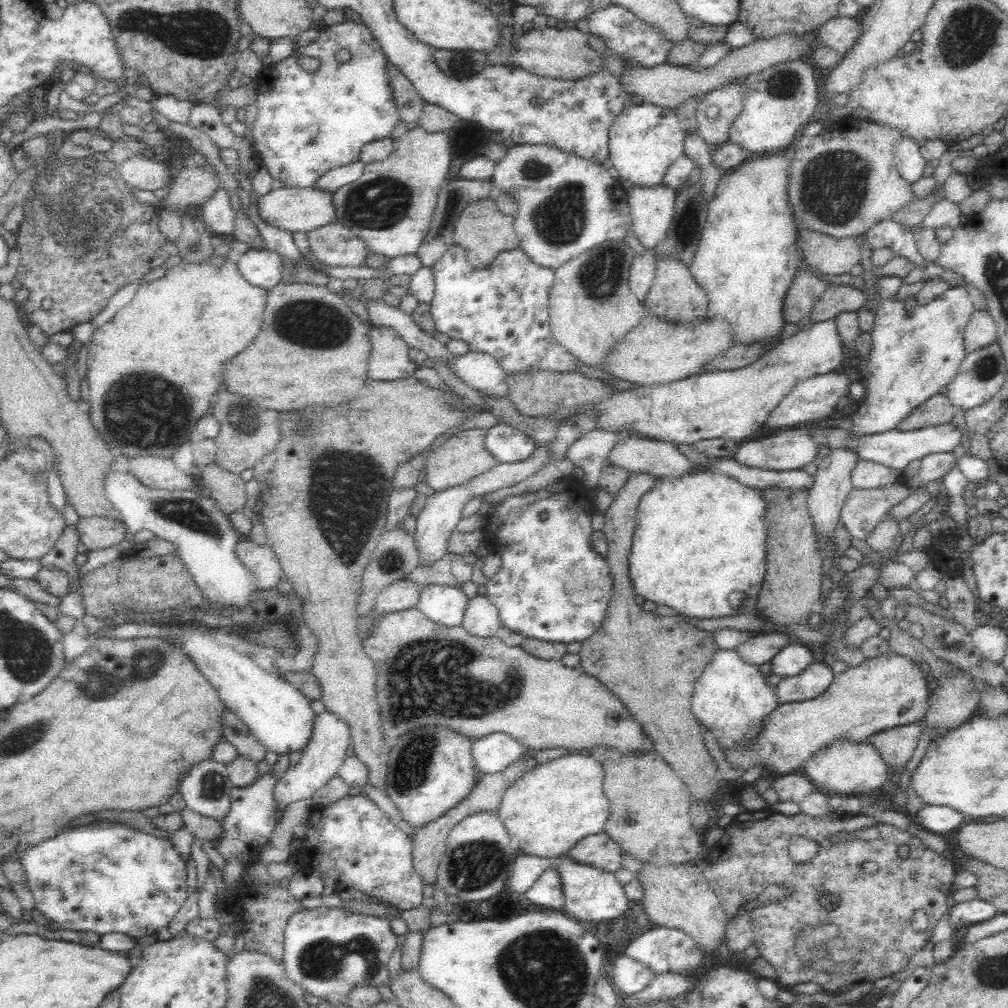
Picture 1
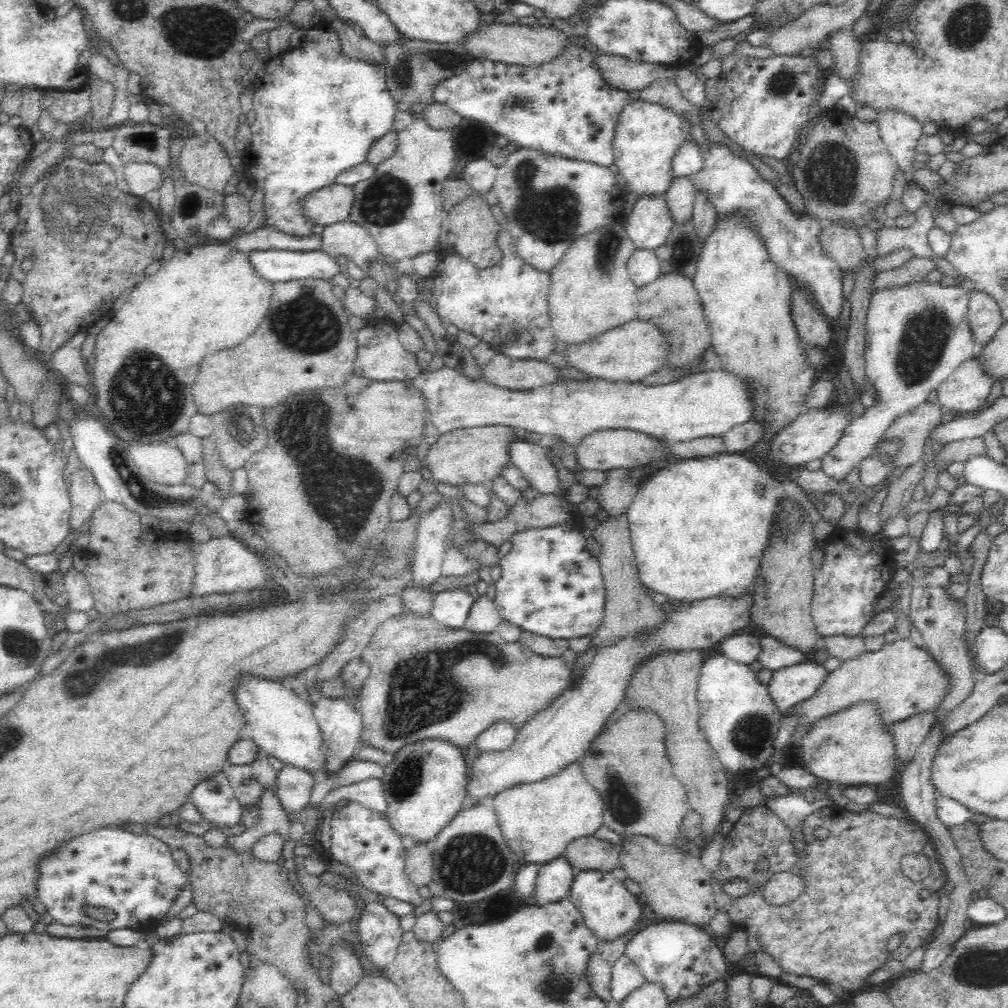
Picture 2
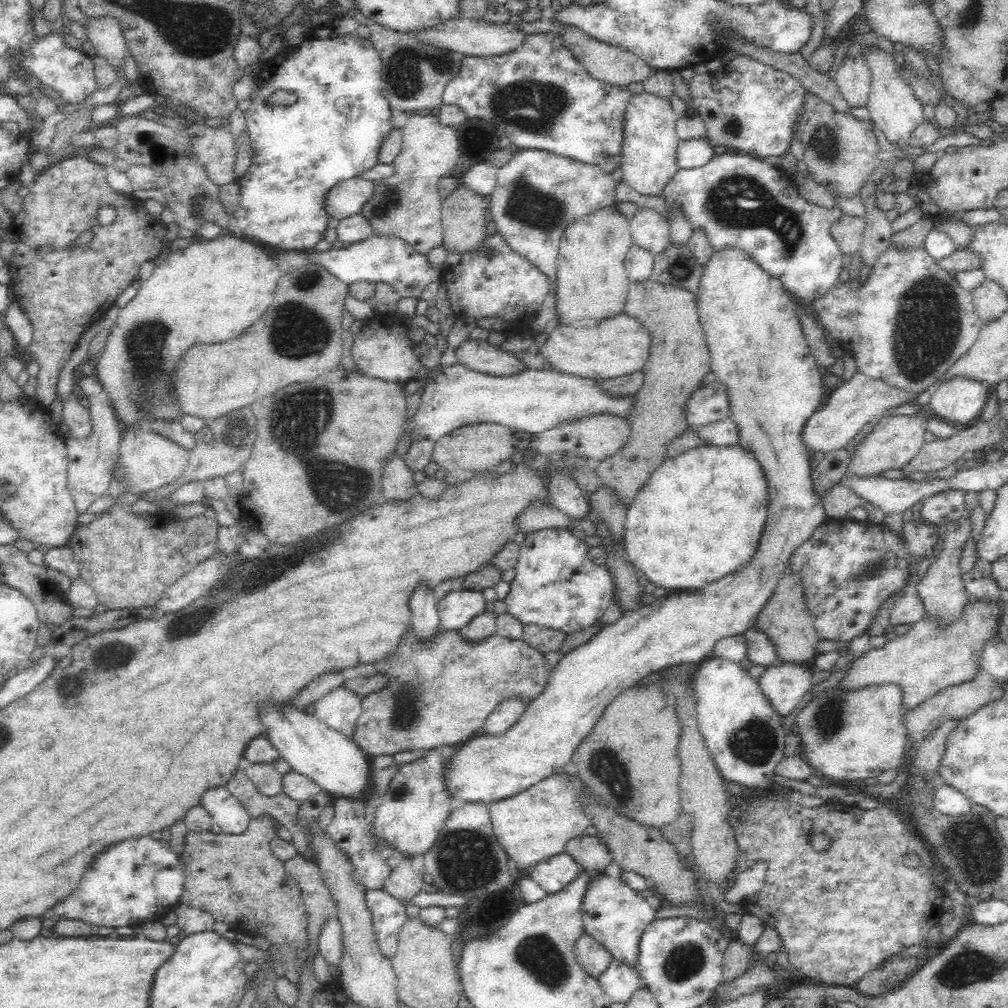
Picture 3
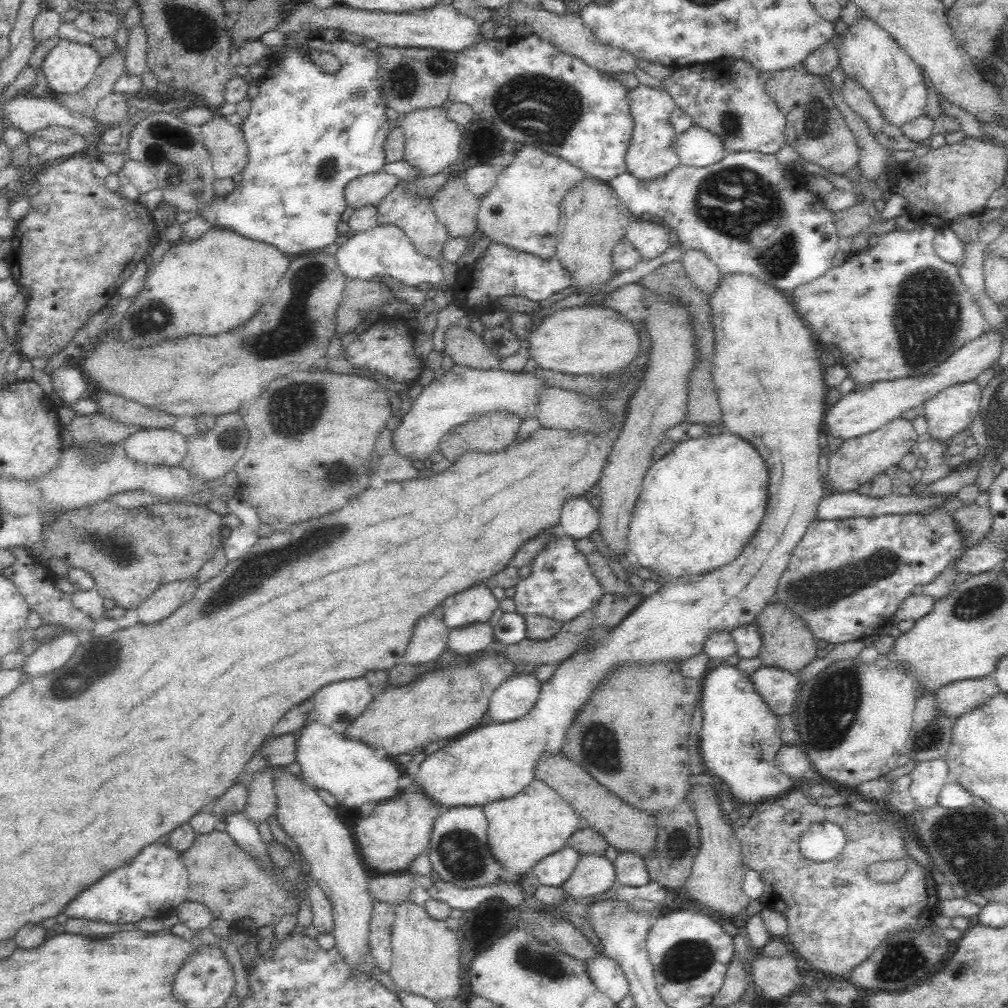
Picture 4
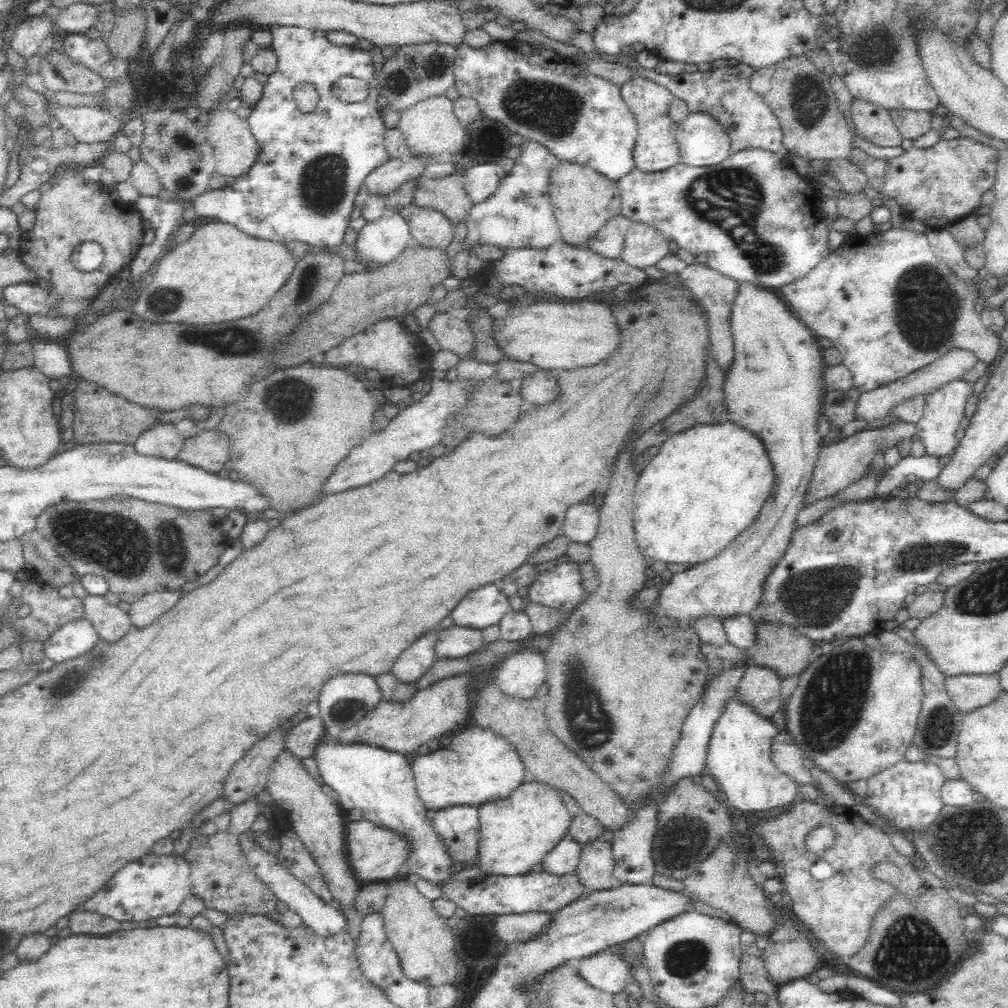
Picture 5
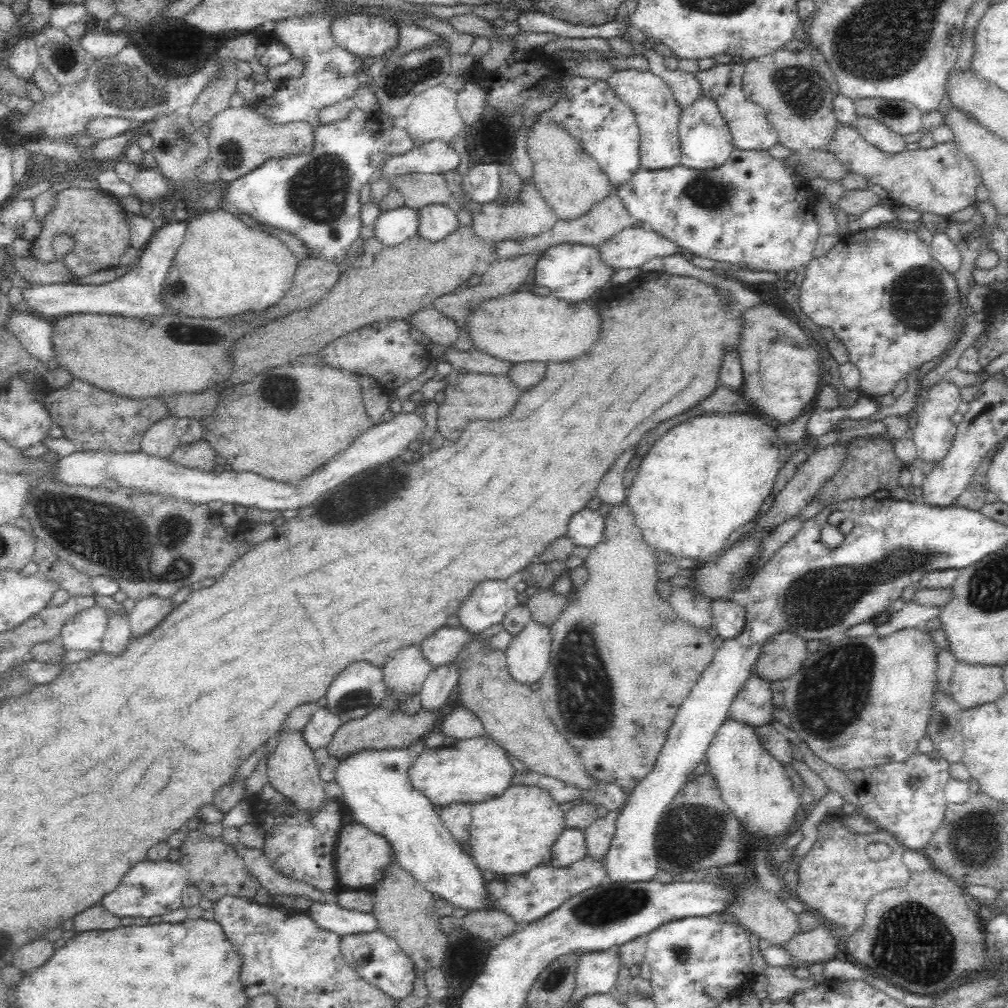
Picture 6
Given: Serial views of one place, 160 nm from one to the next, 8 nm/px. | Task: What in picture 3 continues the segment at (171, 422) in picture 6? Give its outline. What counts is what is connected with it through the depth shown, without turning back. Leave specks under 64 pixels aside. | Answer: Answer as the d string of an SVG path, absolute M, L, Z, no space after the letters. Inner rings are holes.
M136 426L125 428L119 442L119 464L108 485L107 495L116 499L124 492L150 492L174 482L182 474L188 460L188 449L156 432L144 432Z

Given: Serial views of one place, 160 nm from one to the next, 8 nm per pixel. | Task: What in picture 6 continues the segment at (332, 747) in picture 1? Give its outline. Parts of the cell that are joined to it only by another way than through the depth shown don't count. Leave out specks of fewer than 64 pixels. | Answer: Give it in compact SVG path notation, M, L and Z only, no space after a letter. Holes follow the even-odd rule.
M357 660L342 670L328 687L326 707L336 712L343 723L367 716L372 710L380 706L384 698L385 684L382 669L366 660Z

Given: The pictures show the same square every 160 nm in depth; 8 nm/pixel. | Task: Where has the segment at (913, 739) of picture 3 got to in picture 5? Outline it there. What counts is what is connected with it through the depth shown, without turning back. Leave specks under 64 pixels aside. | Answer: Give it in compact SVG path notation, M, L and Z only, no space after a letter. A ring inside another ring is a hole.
M997 673L946 675L945 685L954 705L963 714L987 706L1004 692Z

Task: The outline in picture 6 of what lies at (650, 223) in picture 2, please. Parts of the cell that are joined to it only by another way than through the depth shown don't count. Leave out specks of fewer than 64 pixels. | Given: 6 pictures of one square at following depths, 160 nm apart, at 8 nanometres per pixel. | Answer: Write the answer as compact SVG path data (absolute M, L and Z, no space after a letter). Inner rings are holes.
M627 227L596 247L600 263L619 269L642 268L650 258L676 254L677 245L642 227Z

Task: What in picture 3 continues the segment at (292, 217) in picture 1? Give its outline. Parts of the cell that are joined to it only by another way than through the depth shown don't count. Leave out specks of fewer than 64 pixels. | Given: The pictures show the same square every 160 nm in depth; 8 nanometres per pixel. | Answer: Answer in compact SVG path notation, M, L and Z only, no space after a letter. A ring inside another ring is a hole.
M354 177L339 182L326 196L326 207L336 220L360 213L364 205L374 196L376 181L364 177Z

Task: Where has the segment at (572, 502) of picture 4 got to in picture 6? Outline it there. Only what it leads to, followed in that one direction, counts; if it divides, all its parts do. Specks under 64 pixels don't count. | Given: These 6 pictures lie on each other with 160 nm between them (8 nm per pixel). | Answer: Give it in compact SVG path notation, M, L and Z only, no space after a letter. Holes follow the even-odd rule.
M584 508L571 516L567 534L575 546L592 549L602 542L605 528L605 516L599 510Z

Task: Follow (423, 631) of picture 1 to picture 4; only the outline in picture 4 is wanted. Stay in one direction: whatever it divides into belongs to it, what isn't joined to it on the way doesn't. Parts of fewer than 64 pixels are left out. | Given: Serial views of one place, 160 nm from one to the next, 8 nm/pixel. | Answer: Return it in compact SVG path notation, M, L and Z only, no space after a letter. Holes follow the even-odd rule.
M446 648L438 660L440 663L438 670L426 674L424 678L403 688L390 688L382 693L376 693L375 700L359 718L356 718L353 724L350 724L349 728L346 728L343 736L368 744L389 758L398 756L398 754L424 750L432 742L452 740L485 721L492 693L500 686L500 683L516 671L529 671L527 667L516 666L505 658L491 656L491 654L482 656L476 662L457 662L457 660L453 660L454 656L451 652L447 652Z

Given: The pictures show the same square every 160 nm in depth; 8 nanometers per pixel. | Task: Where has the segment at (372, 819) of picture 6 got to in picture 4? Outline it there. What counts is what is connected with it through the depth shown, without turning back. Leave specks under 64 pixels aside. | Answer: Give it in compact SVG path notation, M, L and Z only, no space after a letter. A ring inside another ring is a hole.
M314 718L300 732L301 738L297 741L300 776L317 790L327 790L334 796L338 807L347 810L360 807L365 802L384 804L402 794L407 777L402 766L388 756L361 741L334 733Z

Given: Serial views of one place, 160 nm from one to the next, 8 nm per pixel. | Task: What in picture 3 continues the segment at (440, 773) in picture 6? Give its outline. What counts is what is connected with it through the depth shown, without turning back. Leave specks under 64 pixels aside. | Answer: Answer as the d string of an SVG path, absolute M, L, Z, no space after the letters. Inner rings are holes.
M729 249L725 252L715 252L708 264L708 267L703 270L703 278L700 284L700 295L697 302L697 313L709 348L710 371L716 375L716 378L718 378L718 380L723 384L723 387L726 389L729 419L734 423L735 429L738 431L739 445L745 449L748 448L748 451L750 451L750 453L759 460L767 480L769 507L767 510L766 522L764 528L762 529L758 546L756 547L757 551L750 557L750 560L741 564L740 568L737 568L736 571L707 582L697 589L668 591L668 596L656 598L652 604L642 604L635 609L626 609L622 612L622 615L618 618L618 620L616 620L616 622L603 626L603 629L590 638L588 642L577 646L569 653L566 652L564 657L558 660L556 666L551 668L546 684L540 691L540 695L536 696L534 700L530 700L527 710L522 714L522 717L518 720L518 722L516 722L513 726L510 726L510 728L508 728L508 730L504 733L488 734L479 732L475 734L468 741L459 744L455 748L454 754L446 760L446 764L443 764L443 786L454 802L488 804L492 801L504 800L510 798L511 796L516 796L516 794L530 788L530 786L538 783L540 780L544 780L548 776L555 774L558 770L564 768L564 766L571 762L574 751L578 748L578 744L580 744L580 742L584 740L584 736L586 736L586 734L594 728L594 724L596 724L596 722L598 722L598 718L602 716L604 708L610 704L610 701L618 696L618 693L621 690L637 683L639 680L642 680L642 678L653 672L663 671L664 669L672 668L680 664L694 668L697 664L702 663L702 660L704 660L704 658L712 652L713 646L718 642L718 640L724 638L725 636L732 636L735 634L741 635L745 630L754 628L758 614L760 614L760 611L764 608L764 605L768 602L770 596L774 594L774 591L780 582L781 575L785 572L785 568L789 566L789 560L794 554L794 550L812 536L812 533L816 530L817 526L820 526L820 524L827 520L825 508L823 506L823 498L819 496L818 491L816 491L816 487L814 487L812 464L810 464L810 451L812 450L806 447L804 431L802 431L814 412L820 408L820 402L822 402L820 398L824 396L823 372L821 367L817 364L815 357L811 354L808 343L806 343L802 330L802 323L800 323L800 317L798 317L798 313L796 313L796 308L797 304L794 301L794 297L784 290L780 281L768 276L755 263L752 263L752 260L750 260L747 255L743 255L738 251L732 251L732 249Z

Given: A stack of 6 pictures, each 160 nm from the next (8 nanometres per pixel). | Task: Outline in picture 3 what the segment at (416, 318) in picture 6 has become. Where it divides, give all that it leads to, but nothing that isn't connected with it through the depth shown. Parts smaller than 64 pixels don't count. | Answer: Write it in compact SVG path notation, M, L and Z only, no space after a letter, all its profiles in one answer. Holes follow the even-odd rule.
M467 339L454 354L459 364L476 372L509 375L526 368L514 355L489 344L486 339Z

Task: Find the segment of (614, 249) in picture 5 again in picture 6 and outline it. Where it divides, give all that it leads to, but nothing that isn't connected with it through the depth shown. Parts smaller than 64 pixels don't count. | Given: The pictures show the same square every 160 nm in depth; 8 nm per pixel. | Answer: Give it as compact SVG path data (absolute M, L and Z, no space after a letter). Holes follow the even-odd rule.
M617 187L610 189L610 192L606 193L606 196L595 202L582 216L578 218L572 218L572 220L556 220L552 226L552 230L548 233L539 236L532 236L528 240L522 240L522 242L516 242L514 240L503 240L497 244L497 252L500 259L516 258L516 256L522 256L522 254L530 254L530 252L536 250L544 250L545 248L554 247L563 243L568 244L584 244L598 247L598 244L602 244L606 239L610 239L614 234L620 232L627 227L632 227L634 221L630 213L626 210L626 205L622 201L620 191Z

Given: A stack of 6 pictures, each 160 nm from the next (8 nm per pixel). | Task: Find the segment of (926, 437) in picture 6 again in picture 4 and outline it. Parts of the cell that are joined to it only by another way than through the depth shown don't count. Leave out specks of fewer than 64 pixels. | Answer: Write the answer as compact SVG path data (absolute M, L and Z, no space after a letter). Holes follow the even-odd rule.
M975 380L968 381L953 384L934 395L932 400L926 400L923 403L923 416L928 424L926 432L931 438L940 442L942 446L948 446L952 442L952 438L964 430L978 414L982 389Z

